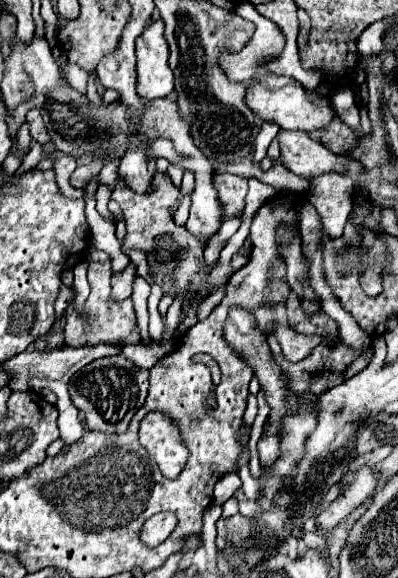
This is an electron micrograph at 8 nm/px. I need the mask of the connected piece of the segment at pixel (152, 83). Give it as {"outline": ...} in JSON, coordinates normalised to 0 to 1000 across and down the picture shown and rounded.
{"outline":[[[377,35],[342,66],[347,163],[362,173],[407,170],[432,159],[432,121],[422,118],[422,76],[412,69],[412,38]]]}

